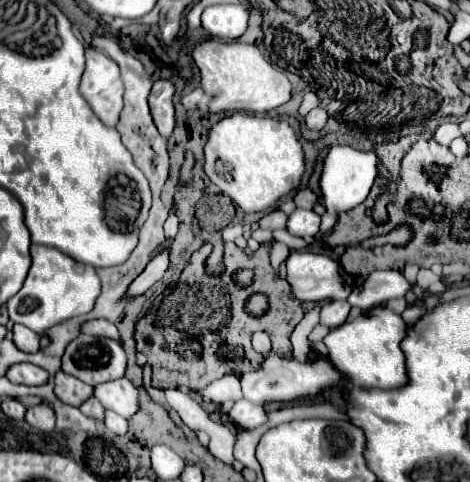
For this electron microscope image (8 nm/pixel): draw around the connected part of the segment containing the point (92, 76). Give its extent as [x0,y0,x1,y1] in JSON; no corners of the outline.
[80,49,124,127]

